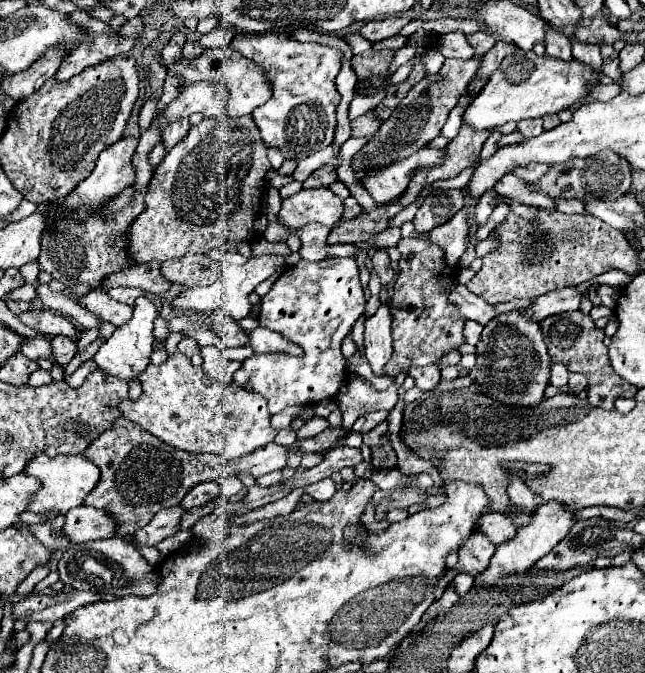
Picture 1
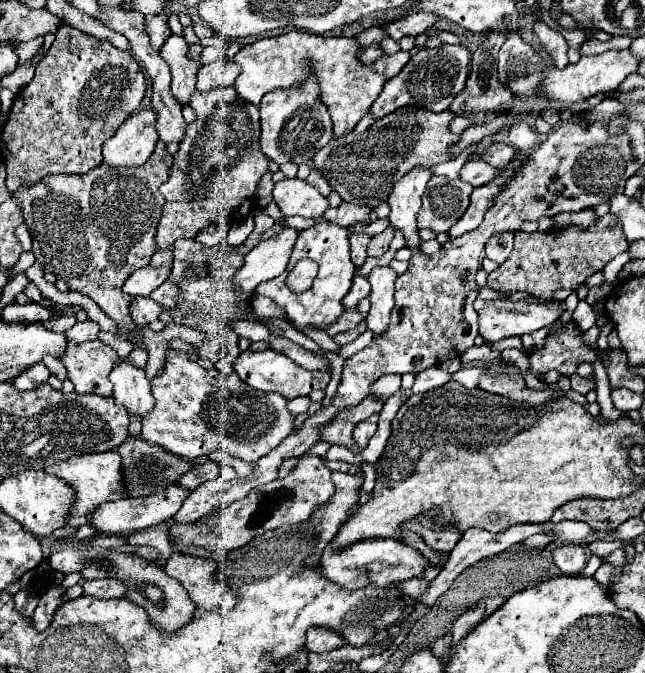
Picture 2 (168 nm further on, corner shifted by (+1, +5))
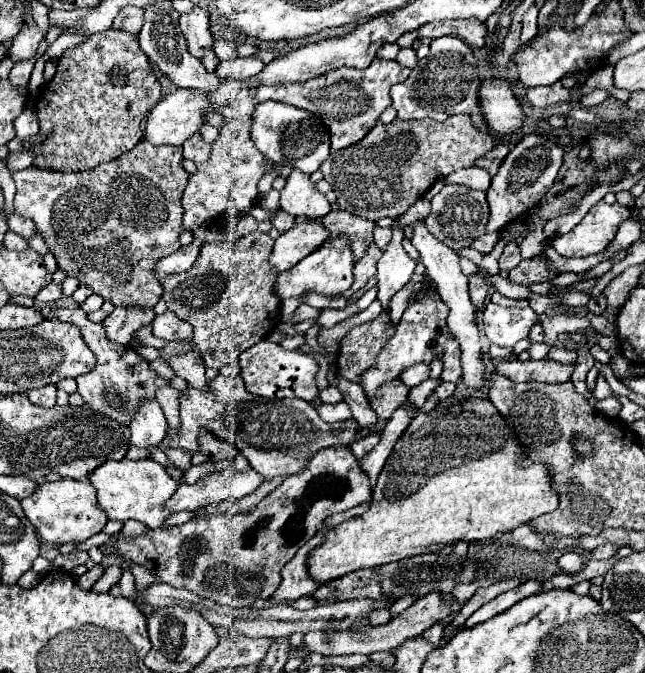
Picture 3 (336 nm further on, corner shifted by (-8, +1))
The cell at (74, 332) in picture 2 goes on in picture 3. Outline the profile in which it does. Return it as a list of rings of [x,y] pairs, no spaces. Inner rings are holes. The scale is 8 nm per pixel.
[[[117,306],[107,318],[105,318],[105,332],[113,342],[129,344],[131,334],[137,332],[141,326],[149,326],[155,318],[153,308],[139,308],[139,306]]]

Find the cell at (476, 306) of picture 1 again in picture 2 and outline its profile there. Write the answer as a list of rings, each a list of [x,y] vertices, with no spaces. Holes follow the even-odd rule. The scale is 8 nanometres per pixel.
[[[476,300],[474,308],[478,312],[478,326],[480,326],[480,334],[484,336],[484,340],[500,340],[506,336],[522,336],[526,332],[534,332],[540,330],[548,324],[552,324],[554,320],[558,320],[558,316],[562,314],[562,302],[558,300],[548,300],[548,302],[512,302],[512,300]]]

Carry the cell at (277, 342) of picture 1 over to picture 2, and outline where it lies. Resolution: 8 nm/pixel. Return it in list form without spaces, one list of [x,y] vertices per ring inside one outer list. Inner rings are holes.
[[[392,374],[392,376],[382,376],[380,380],[376,380],[376,384],[370,386],[370,394],[378,396],[382,402],[386,402],[390,396],[394,396],[400,390],[400,376]]]

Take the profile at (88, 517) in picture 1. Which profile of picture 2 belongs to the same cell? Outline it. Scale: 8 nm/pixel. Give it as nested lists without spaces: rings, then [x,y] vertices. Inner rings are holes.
[[[170,486],[168,490],[154,494],[154,496],[146,496],[146,498],[126,498],[126,500],[116,500],[116,502],[106,502],[100,504],[98,508],[94,508],[88,514],[88,524],[102,536],[110,536],[110,534],[132,534],[136,530],[144,530],[156,524],[162,524],[166,520],[170,520],[178,508],[182,506],[182,500],[188,496],[190,492],[184,492],[184,488]]]

